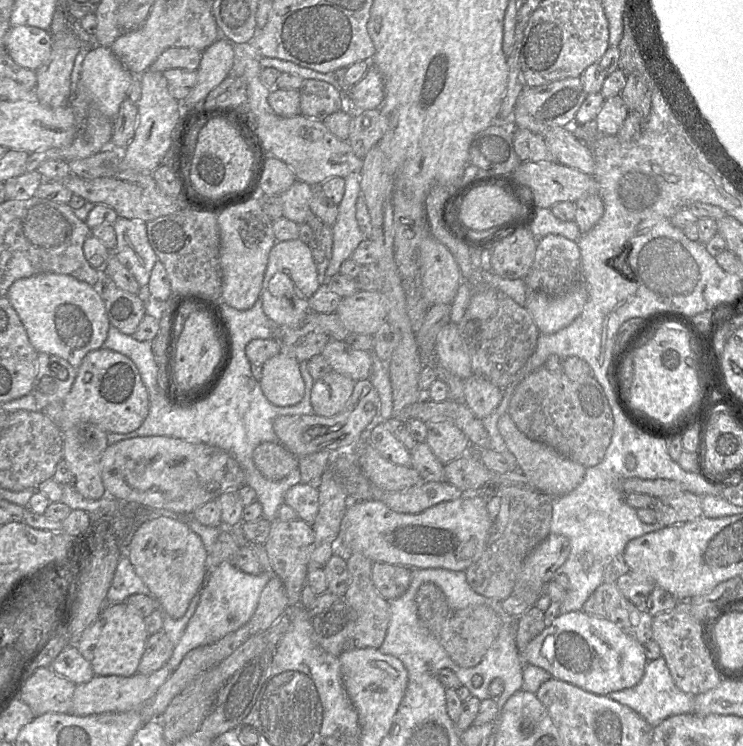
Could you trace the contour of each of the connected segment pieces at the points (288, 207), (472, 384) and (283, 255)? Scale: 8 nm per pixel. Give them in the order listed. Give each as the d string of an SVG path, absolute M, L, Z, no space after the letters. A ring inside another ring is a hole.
M296 180L291 187L281 193L283 201L283 217L297 224L306 222L311 212L310 199L313 194L313 186L306 182Z
M473 374L464 381L464 404L481 420L497 408L502 398L503 390L481 376Z
M299 238L276 241L271 248L259 297L265 315L276 328L297 328L310 313L309 299L322 283L310 247Z

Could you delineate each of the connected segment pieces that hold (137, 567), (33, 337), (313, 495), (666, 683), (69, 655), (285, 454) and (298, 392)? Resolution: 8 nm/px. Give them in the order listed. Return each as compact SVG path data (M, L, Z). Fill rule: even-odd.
M160 516L143 522L127 546L127 557L138 577L173 619L181 618L206 580L207 551L201 538L184 522Z
M40 274L16 280L6 298L38 353L63 358L78 369L88 352L103 347L110 323L99 290L90 284L69 275Z
M300 482L287 490L284 503L296 511L299 519L312 525L319 510L318 487Z
M663 657L649 661L646 664L644 675L637 685L621 691L612 692L607 696L633 709L653 728L668 717L693 713L695 705L695 696L683 692L676 686Z
M70 643L52 661L50 668L75 685L89 682L95 676L90 663L76 645Z
M262 442L253 451L253 462L267 479L277 481L299 467L298 457L280 443Z
M283 351L262 365L259 383L268 401L277 406L292 406L304 397L300 362Z

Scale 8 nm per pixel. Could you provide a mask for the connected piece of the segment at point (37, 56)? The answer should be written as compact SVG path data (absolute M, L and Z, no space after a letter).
M11 26L5 35L4 44L16 64L36 71L49 57L52 35L34 26Z

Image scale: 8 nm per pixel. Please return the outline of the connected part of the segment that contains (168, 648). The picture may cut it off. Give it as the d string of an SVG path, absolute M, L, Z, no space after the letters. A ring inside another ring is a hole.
M163 630L148 636L137 673L150 674L170 659L174 646Z

